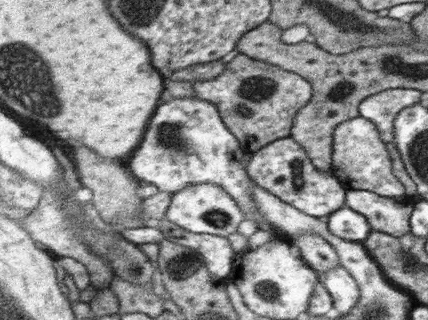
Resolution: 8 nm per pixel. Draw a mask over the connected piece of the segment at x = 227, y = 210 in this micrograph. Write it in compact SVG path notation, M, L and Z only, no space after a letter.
M214 184L192 186L184 191L176 192L172 195L166 218L187 232L223 237L236 233L239 224L245 220L242 209L234 198L219 185Z

